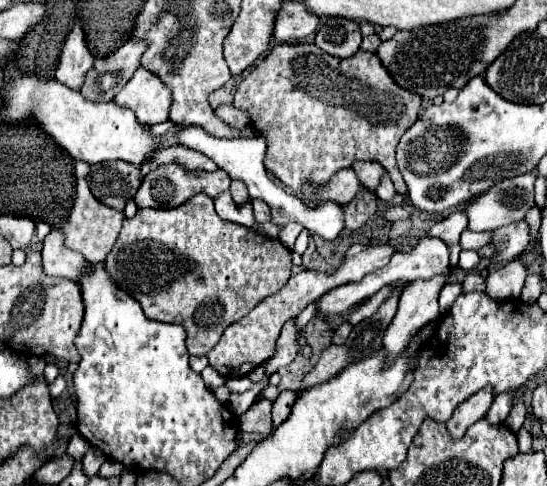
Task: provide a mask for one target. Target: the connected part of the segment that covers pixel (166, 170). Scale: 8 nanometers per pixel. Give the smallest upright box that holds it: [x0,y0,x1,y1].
[135,164,231,208]

